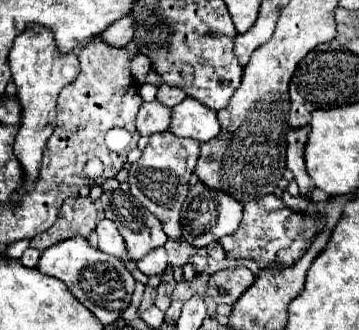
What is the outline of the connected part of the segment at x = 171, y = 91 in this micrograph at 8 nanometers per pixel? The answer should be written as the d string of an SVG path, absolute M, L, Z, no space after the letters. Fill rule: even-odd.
M160 84L160 86L158 86L156 100L158 100L160 104L168 106L168 108L180 104L184 98L186 98L186 94L184 94L180 88L176 88L176 86L166 86L166 84Z

